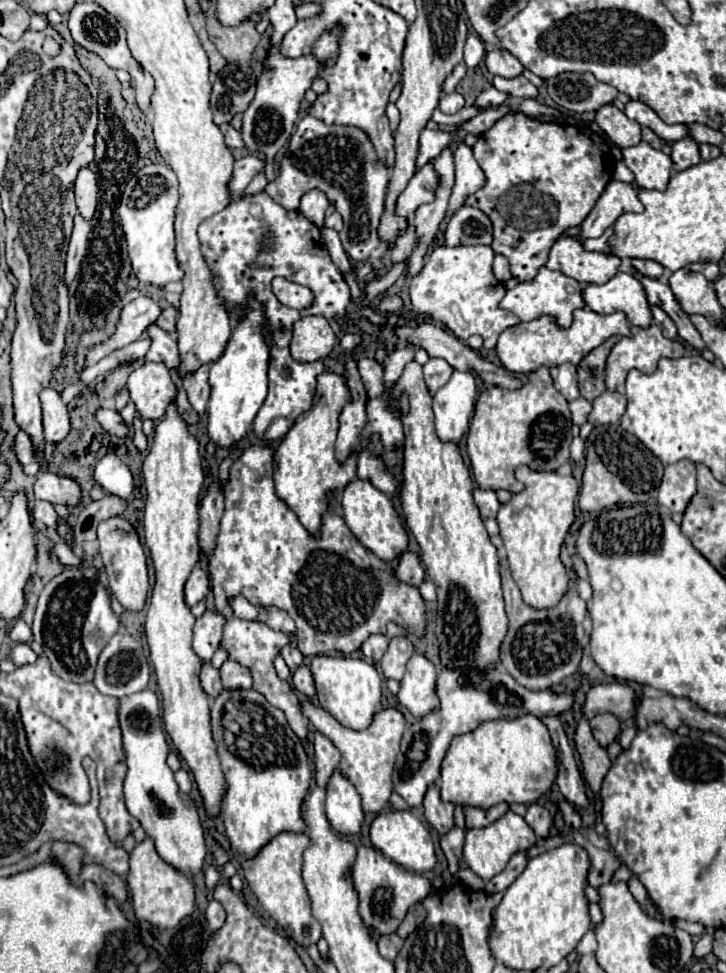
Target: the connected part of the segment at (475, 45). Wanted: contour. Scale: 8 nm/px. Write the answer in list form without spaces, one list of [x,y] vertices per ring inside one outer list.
[[[470,33],[468,39],[466,39],[466,47],[464,47],[464,63],[468,67],[476,67],[486,55],[486,49],[484,49],[484,43],[480,41],[478,35]]]

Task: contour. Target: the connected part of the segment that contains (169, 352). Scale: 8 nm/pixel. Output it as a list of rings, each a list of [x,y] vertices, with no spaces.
[[[152,325],[148,331],[150,331],[150,337],[152,337],[152,347],[146,353],[146,361],[160,361],[168,369],[180,371],[182,357],[178,353],[178,341],[170,333],[160,329],[158,325]]]

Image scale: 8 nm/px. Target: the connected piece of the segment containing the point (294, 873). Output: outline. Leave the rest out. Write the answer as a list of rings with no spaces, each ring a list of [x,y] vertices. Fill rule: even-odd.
[[[278,833],[274,839],[270,839],[252,859],[242,859],[244,877],[258,897],[260,905],[266,909],[266,913],[284,927],[284,931],[302,947],[308,947],[310,943],[318,943],[322,929],[316,917],[312,915],[310,897],[306,891],[306,883],[302,877],[302,865],[304,865],[304,851],[310,847],[308,833]]]

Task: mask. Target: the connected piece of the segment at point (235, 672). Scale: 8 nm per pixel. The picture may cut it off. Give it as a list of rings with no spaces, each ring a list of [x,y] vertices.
[[[226,661],[220,667],[224,689],[252,689],[252,673],[236,661]]]

